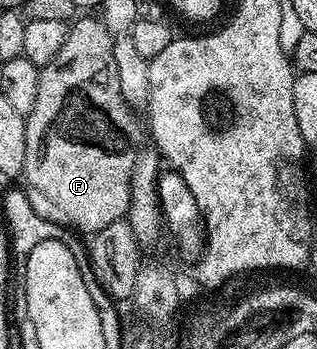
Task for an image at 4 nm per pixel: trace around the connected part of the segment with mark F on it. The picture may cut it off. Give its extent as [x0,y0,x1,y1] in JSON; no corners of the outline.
[22,18,144,233]

